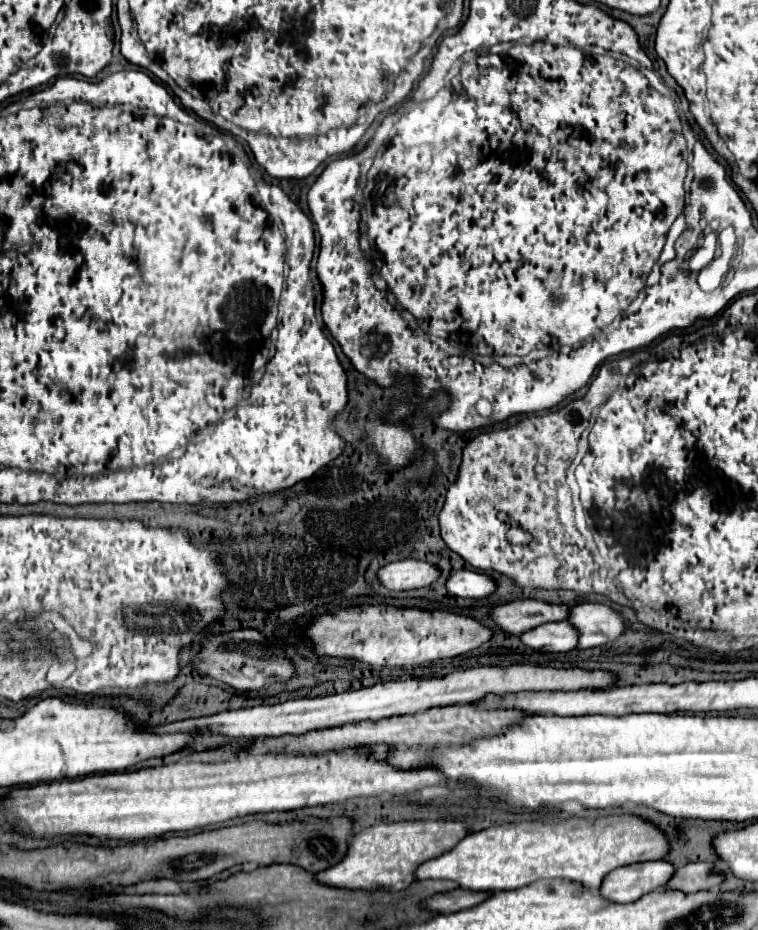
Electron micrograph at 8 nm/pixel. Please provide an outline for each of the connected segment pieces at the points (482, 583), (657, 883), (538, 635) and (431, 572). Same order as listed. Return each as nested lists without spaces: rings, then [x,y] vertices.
[[[460,570],[460,572],[452,572],[446,588],[452,596],[486,598],[496,590],[496,580],[492,580],[490,576],[486,576],[482,572]]]
[[[666,860],[622,866],[602,882],[600,892],[612,902],[636,902],[644,894],[668,884],[674,872],[676,868]]]
[[[546,622],[524,632],[522,640],[538,652],[568,652],[578,646],[578,630],[570,622]]]
[[[400,560],[378,572],[380,582],[390,590],[412,590],[430,586],[440,578],[440,570],[424,560]]]

